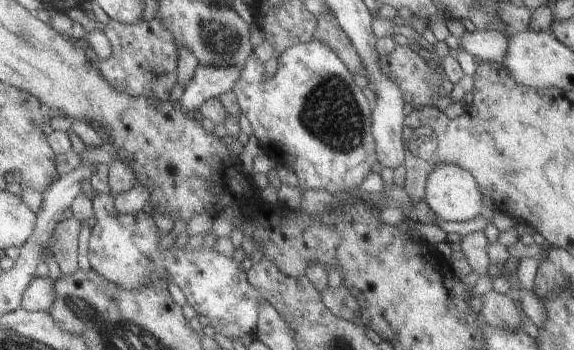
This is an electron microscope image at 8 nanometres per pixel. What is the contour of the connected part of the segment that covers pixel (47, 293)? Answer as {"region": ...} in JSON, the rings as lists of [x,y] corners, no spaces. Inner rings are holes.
{"region":[[[50,276],[33,278],[21,307],[33,312],[50,312],[58,299],[58,280]]]}

